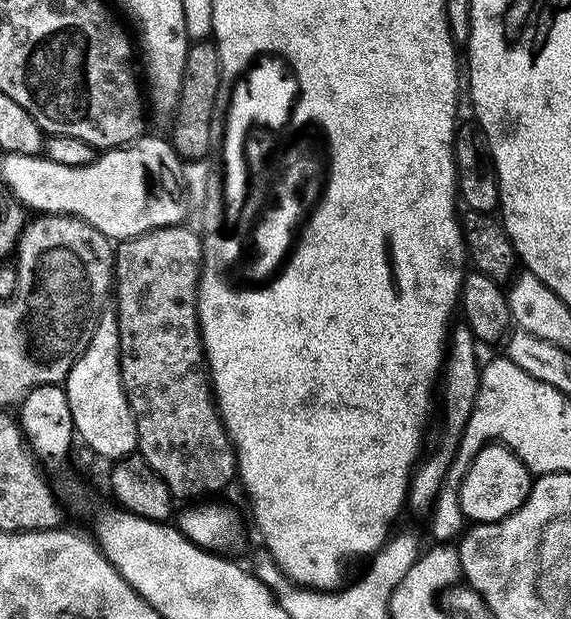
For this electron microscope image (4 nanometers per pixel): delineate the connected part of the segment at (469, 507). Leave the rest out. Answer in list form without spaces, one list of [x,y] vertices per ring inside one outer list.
[[[489,443],[476,452],[470,463],[472,466],[469,467],[458,494],[461,511],[469,522],[500,521],[522,507],[522,503],[530,495],[534,477],[524,466],[522,459],[518,459],[518,455],[514,455],[502,444]]]

